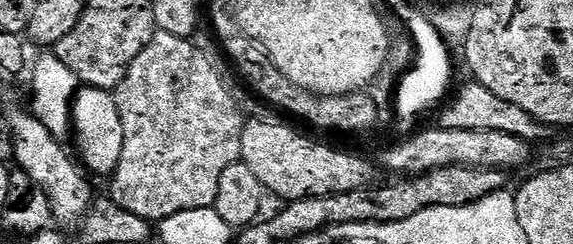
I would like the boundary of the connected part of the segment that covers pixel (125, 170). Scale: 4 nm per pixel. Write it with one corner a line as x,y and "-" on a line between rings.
159,31
149,45
137,53
121,85
113,92
125,145
115,174
109,179
109,197
121,205
121,209
129,209
129,213
137,213
137,217
148,221
168,219
189,209
214,207
221,173
243,157
241,133
245,115
239,112
230,89
223,84
210,57
193,44
191,39

